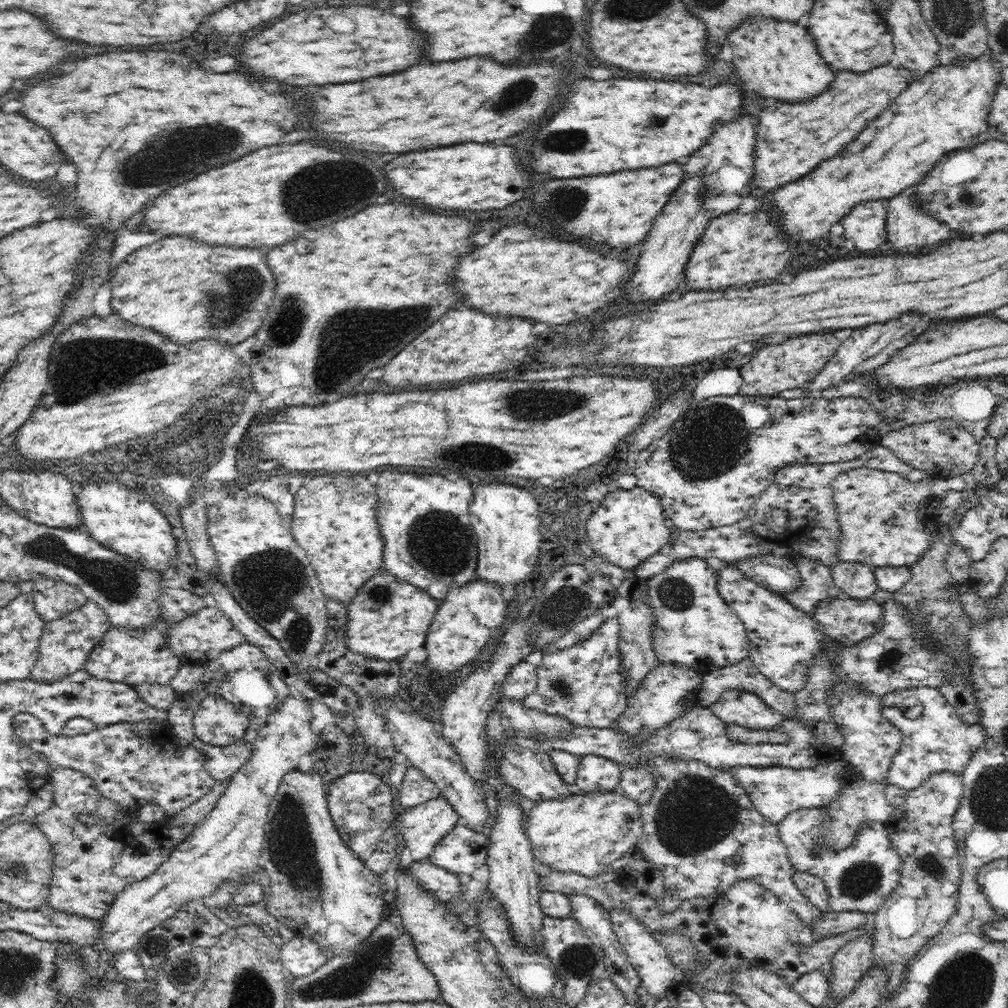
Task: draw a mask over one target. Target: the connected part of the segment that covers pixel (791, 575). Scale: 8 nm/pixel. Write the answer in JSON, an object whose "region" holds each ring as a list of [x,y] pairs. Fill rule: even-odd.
{"region":[[[757,554],[730,564],[760,586],[786,594],[800,586],[800,573],[795,562],[774,554]]]}

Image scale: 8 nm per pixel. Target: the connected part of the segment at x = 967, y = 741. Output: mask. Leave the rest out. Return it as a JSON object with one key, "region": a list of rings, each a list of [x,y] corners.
{"region":[[[929,686],[912,687],[898,689],[897,691],[885,694],[882,697],[882,715],[888,719],[902,733],[900,748],[894,756],[894,762],[886,778],[886,783],[905,788],[907,791],[920,787],[930,776],[949,771],[960,775],[964,771],[964,766],[968,764],[972,754],[976,752],[978,746],[984,744],[986,735],[984,727],[980,723],[966,724],[962,721],[954,705],[949,704],[938,688]]]}

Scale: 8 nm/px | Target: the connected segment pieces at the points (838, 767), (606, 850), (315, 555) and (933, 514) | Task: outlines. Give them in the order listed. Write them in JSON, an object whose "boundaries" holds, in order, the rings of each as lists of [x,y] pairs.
{"boundaries":[[[[838,758],[826,764],[818,764],[814,768],[790,768],[780,765],[770,767],[735,766],[732,775],[748,793],[752,804],[766,820],[779,824],[779,822],[794,810],[800,808],[826,807],[840,794],[844,788],[844,760]]],[[[619,790],[596,794],[576,791],[567,797],[558,797],[530,805],[527,807],[526,814],[529,818],[524,831],[530,841],[534,860],[539,865],[550,865],[555,872],[580,873],[585,877],[595,877],[602,873],[610,863],[632,851],[642,834],[640,805]]],[[[348,476],[312,478],[296,492],[292,516],[294,538],[316,568],[321,591],[346,607],[362,584],[380,570],[384,548],[376,524],[376,488],[364,476],[356,476],[356,484],[352,480]]],[[[866,467],[840,474],[834,480],[833,498],[840,525],[838,560],[874,564],[876,567],[909,567],[920,560],[938,534],[938,506],[950,490],[948,482],[942,478],[926,480],[906,480],[898,473]]]]}

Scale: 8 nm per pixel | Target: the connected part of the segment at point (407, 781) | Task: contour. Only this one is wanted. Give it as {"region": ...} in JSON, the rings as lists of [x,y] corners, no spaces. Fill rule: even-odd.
{"region":[[[410,766],[403,778],[399,791],[399,800],[402,807],[411,809],[427,800],[438,798],[440,790],[416,767]]]}

